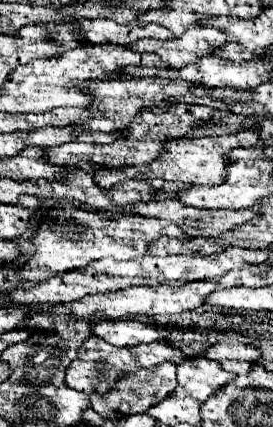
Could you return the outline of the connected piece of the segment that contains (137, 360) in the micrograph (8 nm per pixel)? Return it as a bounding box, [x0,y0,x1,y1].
[65,337,189,395]

